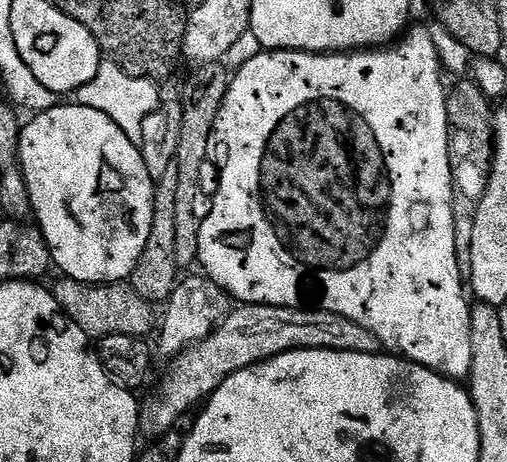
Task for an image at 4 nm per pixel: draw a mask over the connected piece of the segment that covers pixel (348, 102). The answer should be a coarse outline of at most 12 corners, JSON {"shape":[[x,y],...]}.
{"shape":[[432,31],[263,50],[201,271],[474,362]]}

